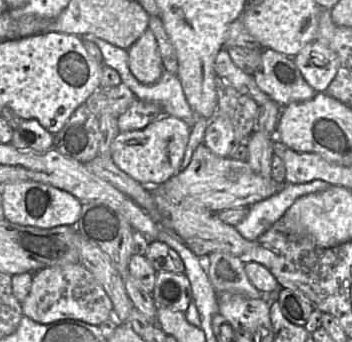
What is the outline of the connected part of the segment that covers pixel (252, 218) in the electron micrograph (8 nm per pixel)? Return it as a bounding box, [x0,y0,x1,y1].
[234,179,331,241]

